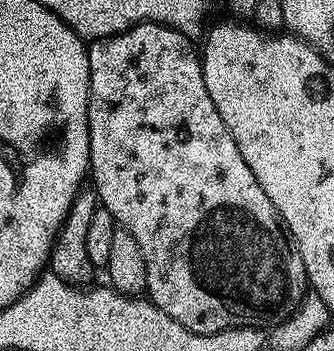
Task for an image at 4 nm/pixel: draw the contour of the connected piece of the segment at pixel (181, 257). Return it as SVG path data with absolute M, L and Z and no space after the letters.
M141 23L132 25L128 29L123 29L121 33L115 33L109 37L99 37L98 40L88 45L88 62L90 63L90 87L88 88L88 135L90 137L90 155L88 163L90 166L90 181L92 179L94 192L98 198L99 204L106 211L110 211L110 215L116 220L117 226L126 231L130 231L130 235L134 235L134 240L138 242L138 247L142 251L142 259L146 259L146 297L152 304L157 305L162 311L166 311L166 315L170 315L170 319L174 319L178 323L182 323L182 327L186 327L195 333L217 333L223 329L235 329L237 325L254 325L257 327L271 327L277 321L284 321L296 311L297 305L303 299L306 292L306 278L304 276L304 264L298 254L280 220L276 214L274 203L270 203L270 199L266 195L266 191L262 191L262 187L258 183L258 179L254 179L254 171L250 171L250 167L246 167L246 159L242 159L242 151L238 151L238 143L234 143L234 139L230 135L230 131L226 127L226 123L222 123L222 115L218 115L218 107L214 107L214 99L210 99L210 91L206 91L206 79L204 78L204 69L200 65L200 53L198 52L191 40L179 33L176 29L171 29L168 25L158 25L155 23Z

